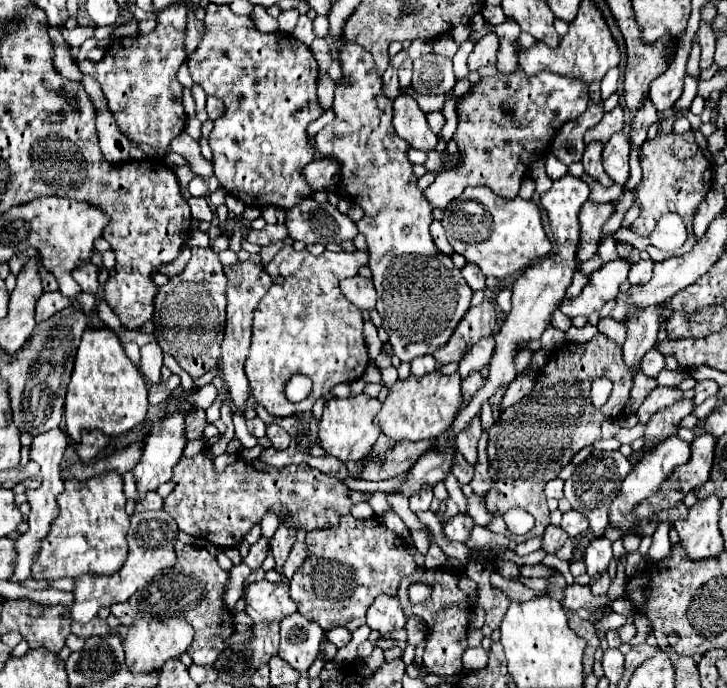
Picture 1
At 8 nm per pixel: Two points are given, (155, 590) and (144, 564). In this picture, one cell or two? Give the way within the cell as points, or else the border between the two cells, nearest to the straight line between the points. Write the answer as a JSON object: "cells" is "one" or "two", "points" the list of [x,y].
{"cells":"two","points":[[118,603],[131,599],[132,595],[135,595],[139,588],[143,588],[153,578],[160,575],[161,572],[172,569],[176,565]]}

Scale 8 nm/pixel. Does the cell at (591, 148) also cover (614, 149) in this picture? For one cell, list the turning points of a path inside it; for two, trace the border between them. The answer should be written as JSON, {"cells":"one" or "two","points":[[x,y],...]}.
{"cells":"two","points":[[605,144],[604,152],[602,153],[603,168],[604,171],[609,175],[609,178],[612,178],[614,180],[614,184]]}

